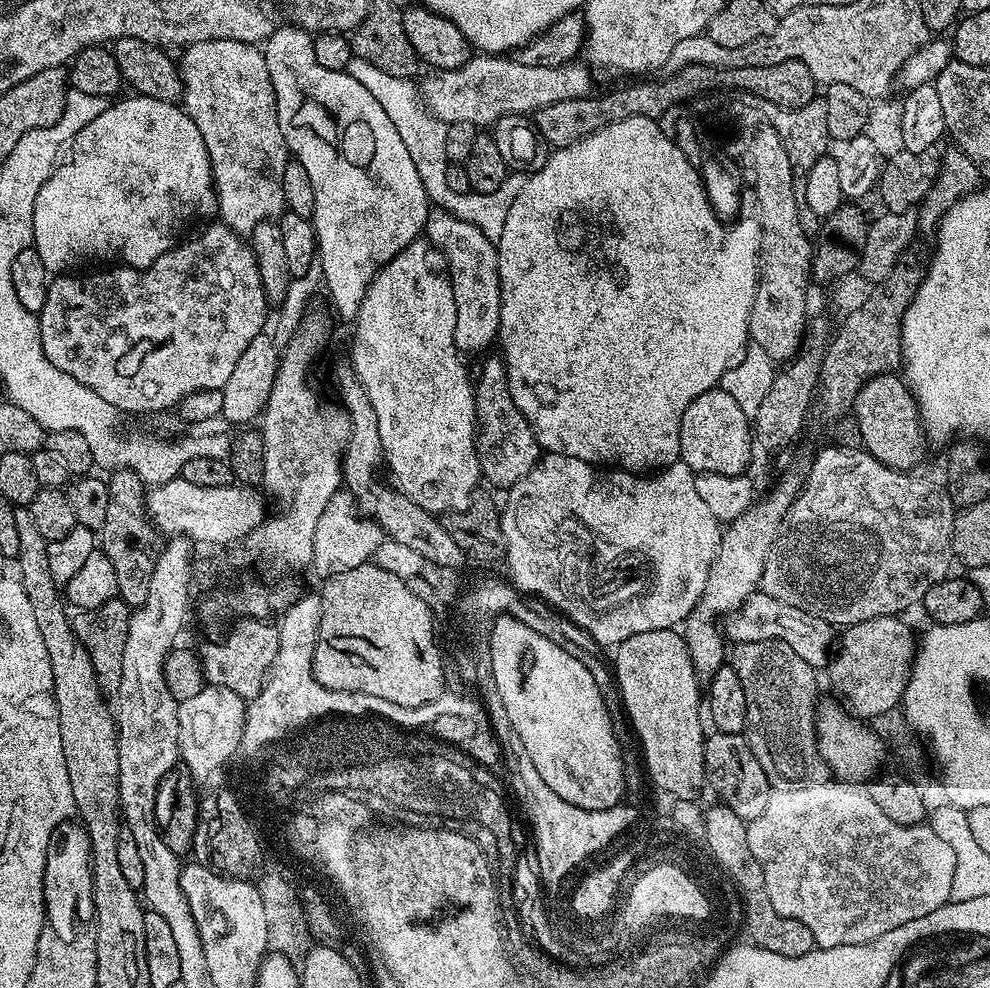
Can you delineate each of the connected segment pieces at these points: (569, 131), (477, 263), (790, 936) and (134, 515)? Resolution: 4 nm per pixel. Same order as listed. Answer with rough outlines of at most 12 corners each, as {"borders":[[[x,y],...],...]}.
{"borders":[[[806,62],[686,66],[605,96],[534,113],[549,149],[622,118],[659,118],[687,96],[731,90],[779,108],[806,106]],[[433,211],[427,239],[446,258],[461,352],[497,343],[496,244]],[[719,802],[702,840],[737,890],[742,928],[762,950],[798,958],[814,934],[778,914],[747,823]],[[138,474],[107,477],[102,550],[119,599],[146,602],[161,549]]]}

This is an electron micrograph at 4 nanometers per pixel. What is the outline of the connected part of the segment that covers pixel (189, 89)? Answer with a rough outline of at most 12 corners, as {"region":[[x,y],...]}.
{"region":[[190,44],[182,107],[219,219],[285,211],[290,159],[257,45]]}

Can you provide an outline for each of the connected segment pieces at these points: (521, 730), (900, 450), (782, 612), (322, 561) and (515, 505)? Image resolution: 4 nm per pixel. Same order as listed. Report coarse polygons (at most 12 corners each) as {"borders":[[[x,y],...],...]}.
{"borders":[[[505,614],[492,685],[558,798],[625,798],[623,750],[579,656]],[[899,375],[864,381],[850,412],[864,451],[919,469],[926,433]],[[759,590],[727,617],[733,645],[781,640],[827,665],[833,624]],[[355,495],[330,498],[311,571],[325,580],[369,563],[386,539]],[[541,455],[503,559],[600,644],[683,625],[722,524],[682,462]]]}

